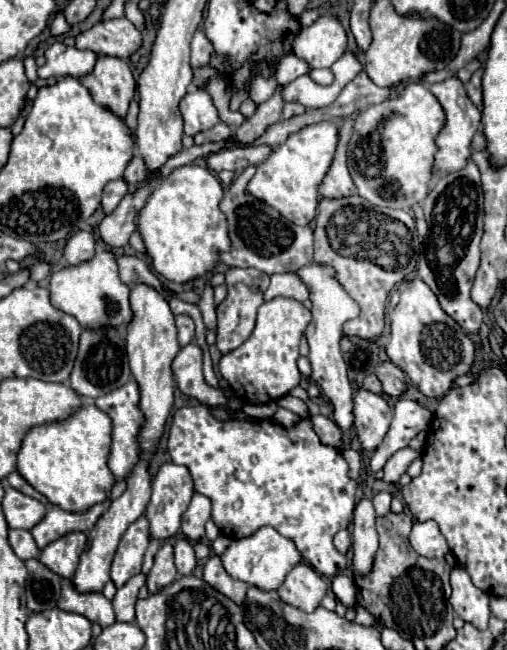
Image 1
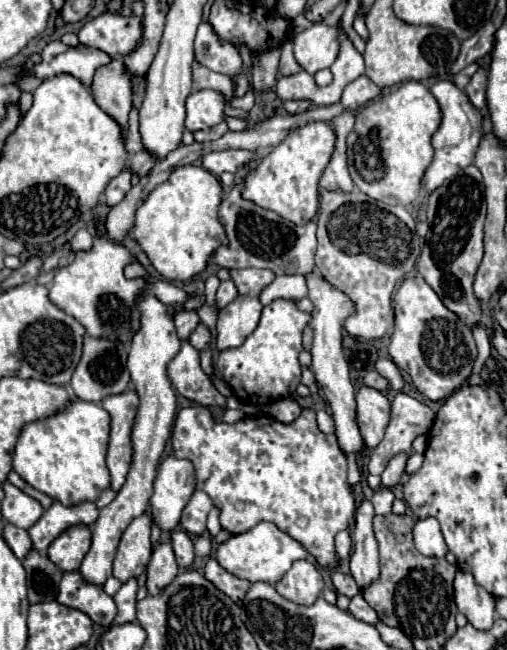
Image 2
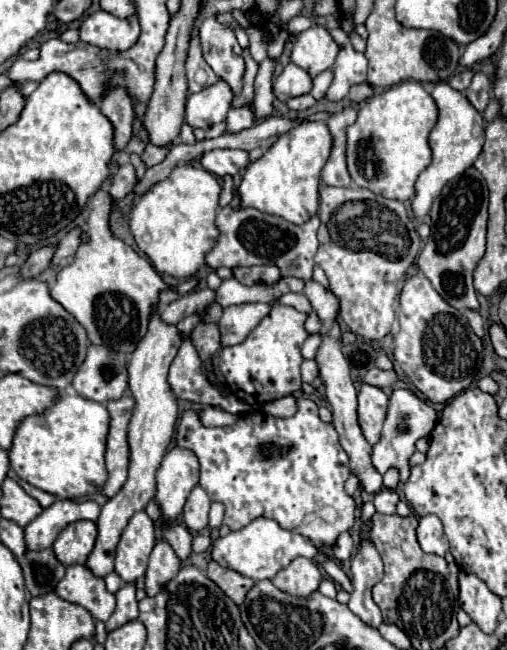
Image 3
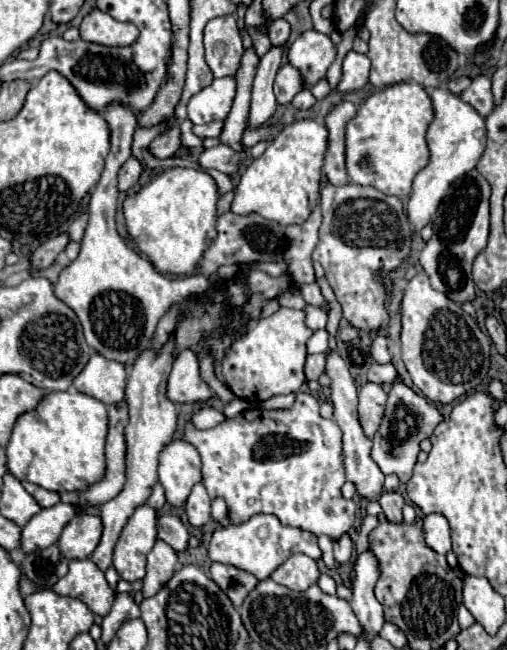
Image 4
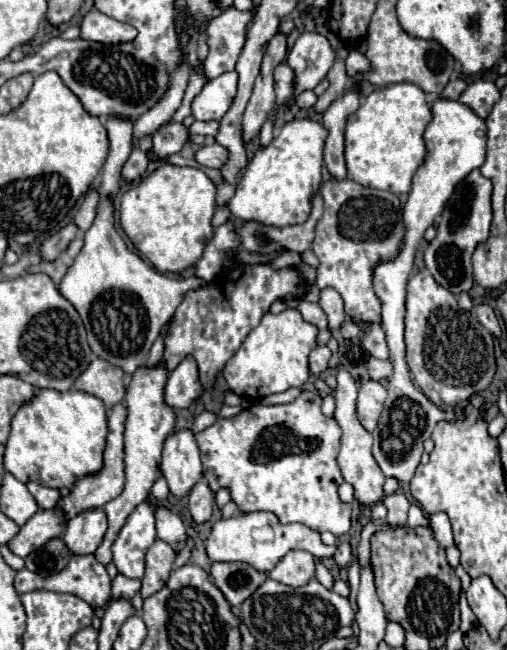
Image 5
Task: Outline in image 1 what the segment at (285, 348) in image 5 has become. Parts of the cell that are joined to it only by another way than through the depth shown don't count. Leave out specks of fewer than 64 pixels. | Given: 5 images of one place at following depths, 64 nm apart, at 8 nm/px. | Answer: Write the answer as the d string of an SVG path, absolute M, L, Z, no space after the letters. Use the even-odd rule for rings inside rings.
M278 296L264 302L258 308L256 328L250 334L250 338L240 348L228 352L220 360L222 376L230 382L232 392L242 402L264 404L270 400L278 400L300 384L300 370L296 366L300 356L298 344L310 320L312 320L310 310L306 310L302 302L294 298Z

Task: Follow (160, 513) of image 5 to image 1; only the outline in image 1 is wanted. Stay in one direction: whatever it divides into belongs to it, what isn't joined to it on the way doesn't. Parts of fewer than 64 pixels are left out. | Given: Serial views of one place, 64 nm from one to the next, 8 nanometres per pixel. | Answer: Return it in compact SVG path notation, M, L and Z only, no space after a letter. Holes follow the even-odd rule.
M178 538L176 546L174 546L174 554L176 554L176 568L178 568L178 576L190 576L196 568L196 558L194 558L194 548L190 546L190 542L186 538Z

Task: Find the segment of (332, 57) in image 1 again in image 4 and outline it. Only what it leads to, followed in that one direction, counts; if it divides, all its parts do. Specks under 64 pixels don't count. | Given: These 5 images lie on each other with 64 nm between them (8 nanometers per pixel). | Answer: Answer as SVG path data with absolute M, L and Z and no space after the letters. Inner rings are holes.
M306 30L300 34L300 38L288 50L288 60L302 72L306 86L312 86L324 78L334 58L336 46L326 34L316 30Z

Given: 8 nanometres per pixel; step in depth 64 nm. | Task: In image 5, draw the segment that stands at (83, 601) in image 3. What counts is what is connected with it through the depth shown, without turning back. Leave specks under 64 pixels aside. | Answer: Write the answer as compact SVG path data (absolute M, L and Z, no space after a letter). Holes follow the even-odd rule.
M72 556L66 570L54 574L54 576L38 576L30 570L20 570L16 574L16 590L18 594L26 594L26 592L34 592L34 590L52 590L52 592L68 592L74 596L80 596L84 602L88 602L92 608L108 608L110 604L110 590L112 590L112 580L106 572L106 568L92 556Z

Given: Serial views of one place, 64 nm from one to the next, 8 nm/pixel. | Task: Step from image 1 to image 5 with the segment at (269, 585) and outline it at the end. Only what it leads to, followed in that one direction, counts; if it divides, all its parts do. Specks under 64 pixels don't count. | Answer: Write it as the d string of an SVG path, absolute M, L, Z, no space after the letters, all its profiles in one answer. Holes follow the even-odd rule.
M272 512L236 514L230 520L218 520L206 540L206 550L212 562L244 562L264 574L272 572L290 550L306 550L316 558L334 554L334 546L324 546L318 532L304 524L280 524Z

